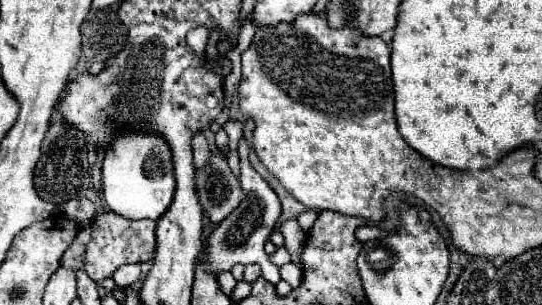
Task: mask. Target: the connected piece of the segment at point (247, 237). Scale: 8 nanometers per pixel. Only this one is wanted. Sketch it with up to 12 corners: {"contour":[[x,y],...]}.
{"contour":[[241,157],[241,205],[213,229],[203,259],[215,273],[259,263],[277,285],[263,247],[281,201]]}

